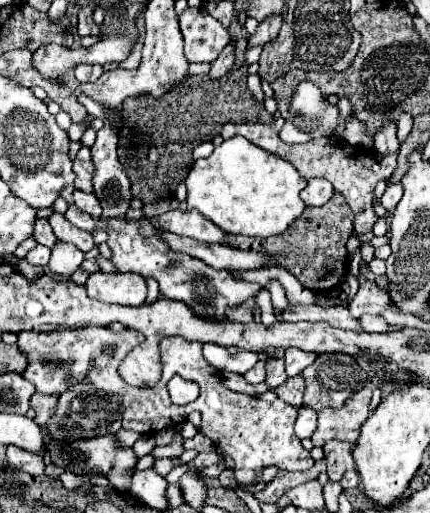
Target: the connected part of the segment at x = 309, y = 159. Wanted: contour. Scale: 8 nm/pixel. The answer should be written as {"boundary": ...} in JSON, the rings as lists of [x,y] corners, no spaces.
{"boundary":[[[280,117],[275,119],[273,123],[225,123],[221,135],[223,135],[223,139],[229,139],[229,137],[235,137],[239,133],[245,139],[249,139],[253,145],[257,145],[273,155],[279,155],[281,159],[295,165],[295,169],[299,171],[301,177],[305,177],[305,179],[323,177],[323,179],[331,181],[335,191],[339,191],[347,199],[351,211],[355,213],[355,231],[353,233],[363,235],[363,233],[371,231],[373,223],[378,219],[373,207],[371,207],[375,185],[379,179],[391,177],[395,163],[397,163],[397,155],[381,157],[379,153],[375,153],[371,149],[357,149],[357,147],[349,145],[347,141],[327,139],[327,137],[311,139],[311,141],[301,143],[301,145],[287,145],[279,139],[279,131],[281,131],[284,122],[285,120]]]}

